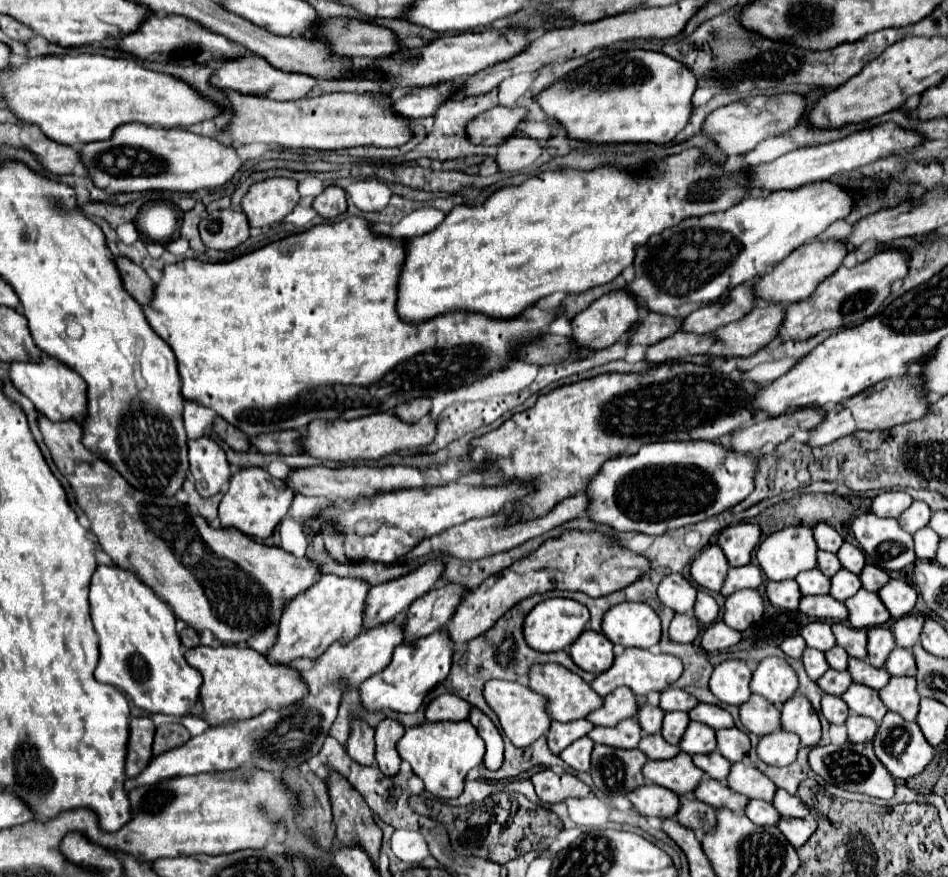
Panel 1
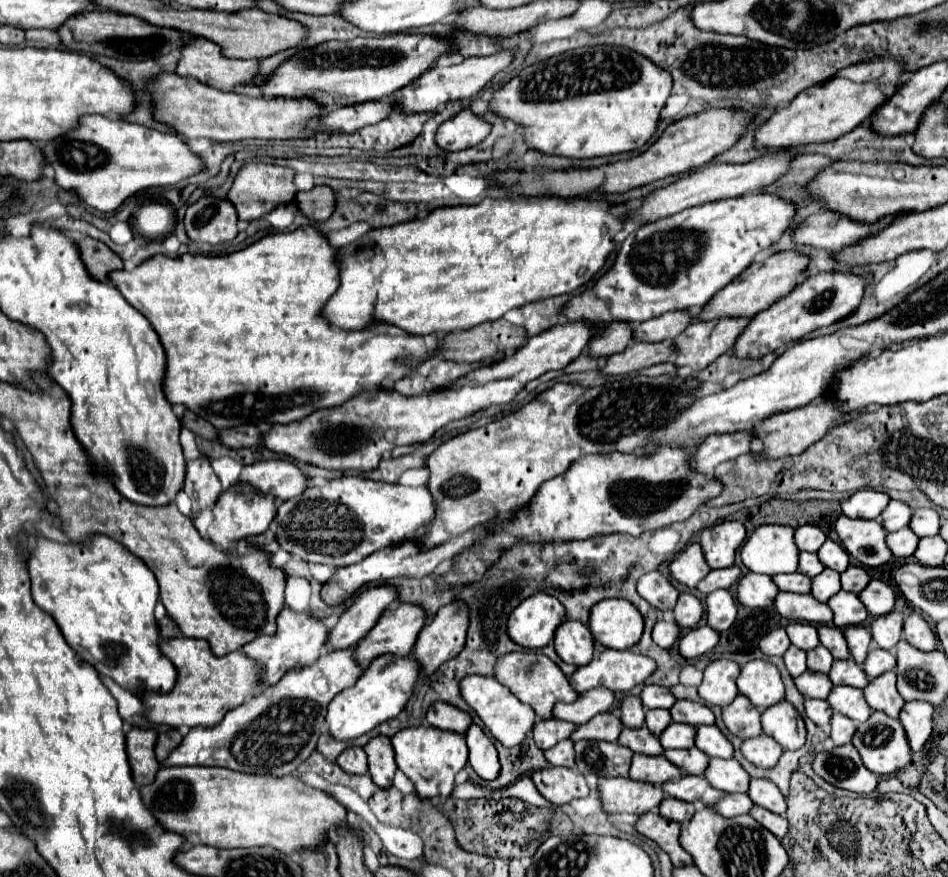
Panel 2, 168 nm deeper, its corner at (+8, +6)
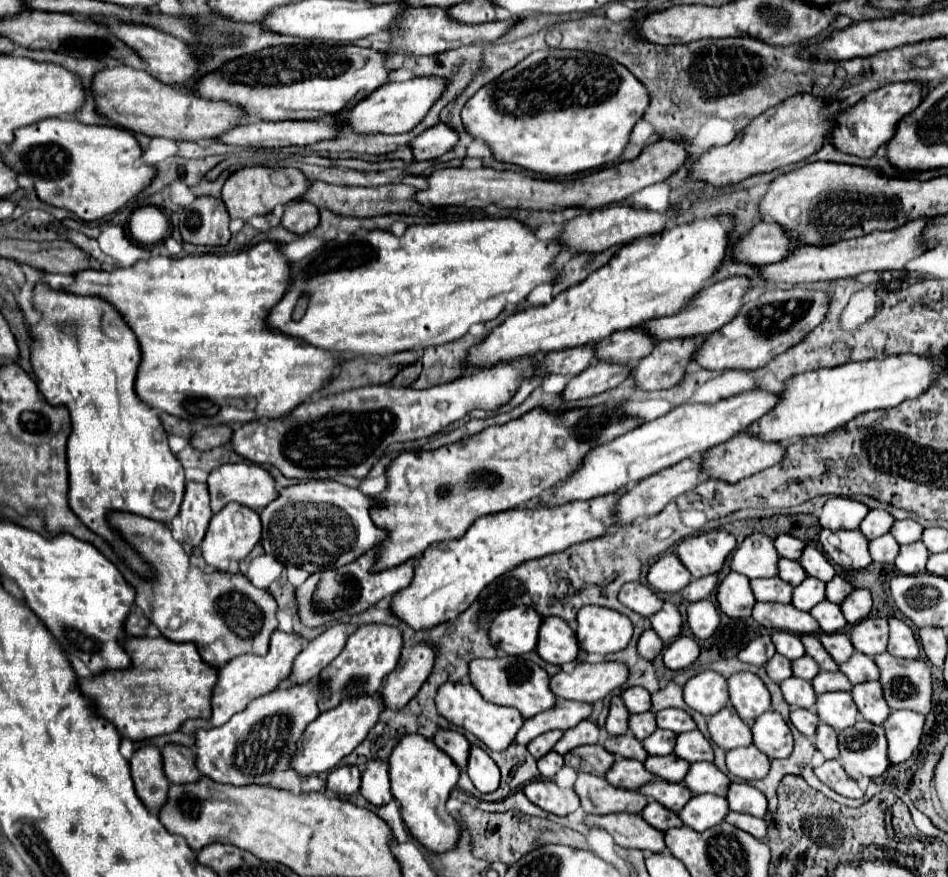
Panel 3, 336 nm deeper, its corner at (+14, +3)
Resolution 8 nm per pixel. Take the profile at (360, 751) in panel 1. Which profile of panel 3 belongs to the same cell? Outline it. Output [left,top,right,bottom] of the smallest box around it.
[326,767,360,797]

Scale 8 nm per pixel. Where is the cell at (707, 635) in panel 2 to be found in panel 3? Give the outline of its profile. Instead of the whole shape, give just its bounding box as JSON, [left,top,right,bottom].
[664,637,700,671]

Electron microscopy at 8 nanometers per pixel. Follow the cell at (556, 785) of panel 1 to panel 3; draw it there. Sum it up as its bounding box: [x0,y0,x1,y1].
[524,779,580,815]

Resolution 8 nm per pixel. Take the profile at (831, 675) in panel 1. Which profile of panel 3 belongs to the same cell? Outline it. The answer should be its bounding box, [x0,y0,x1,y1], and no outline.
[780,677,816,709]

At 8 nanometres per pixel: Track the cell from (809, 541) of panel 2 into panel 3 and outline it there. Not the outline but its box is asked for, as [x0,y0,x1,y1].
[774,535,804,559]

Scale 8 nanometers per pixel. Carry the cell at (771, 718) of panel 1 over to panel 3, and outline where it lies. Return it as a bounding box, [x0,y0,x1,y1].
[708,705,752,751]

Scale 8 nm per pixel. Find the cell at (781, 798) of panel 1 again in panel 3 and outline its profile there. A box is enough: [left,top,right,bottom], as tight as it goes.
[726,783,766,817]

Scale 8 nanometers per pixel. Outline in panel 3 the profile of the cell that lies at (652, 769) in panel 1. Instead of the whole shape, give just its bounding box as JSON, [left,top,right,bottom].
[606,757,656,791]

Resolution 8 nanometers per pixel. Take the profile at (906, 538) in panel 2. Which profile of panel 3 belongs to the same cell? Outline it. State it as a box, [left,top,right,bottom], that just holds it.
[868,533,898,563]

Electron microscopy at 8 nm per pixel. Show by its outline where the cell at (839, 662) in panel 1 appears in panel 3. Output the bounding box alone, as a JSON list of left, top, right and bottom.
[792,655,818,681]

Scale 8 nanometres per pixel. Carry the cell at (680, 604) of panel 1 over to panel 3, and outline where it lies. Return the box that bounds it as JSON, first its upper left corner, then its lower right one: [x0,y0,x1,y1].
[618,581,662,617]

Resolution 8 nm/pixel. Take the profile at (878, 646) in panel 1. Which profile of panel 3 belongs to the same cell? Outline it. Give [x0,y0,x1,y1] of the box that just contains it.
[818,633,854,663]

